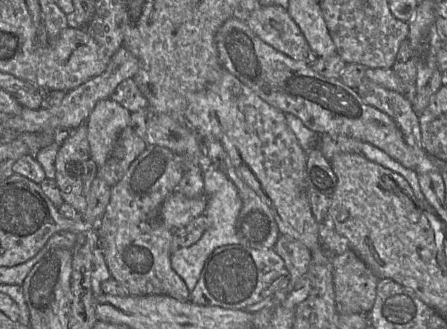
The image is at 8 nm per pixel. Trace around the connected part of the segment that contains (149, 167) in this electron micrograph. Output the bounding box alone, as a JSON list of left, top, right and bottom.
[97,144,189,301]

